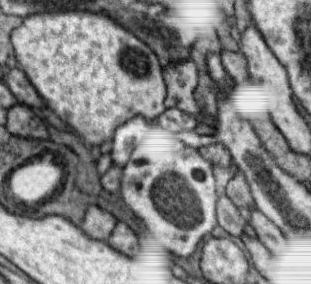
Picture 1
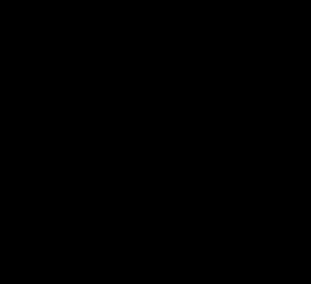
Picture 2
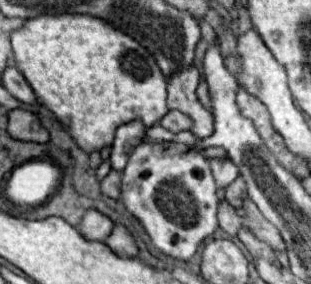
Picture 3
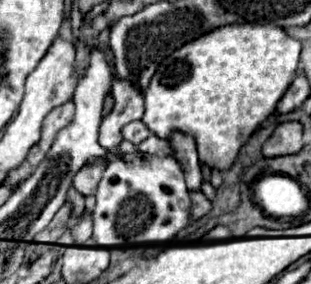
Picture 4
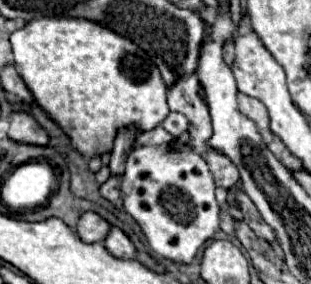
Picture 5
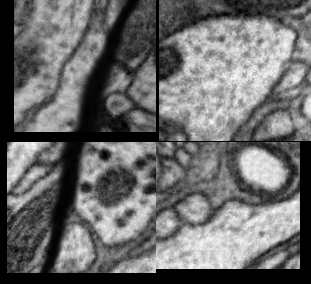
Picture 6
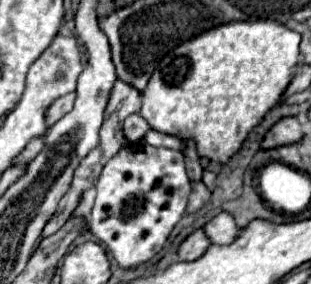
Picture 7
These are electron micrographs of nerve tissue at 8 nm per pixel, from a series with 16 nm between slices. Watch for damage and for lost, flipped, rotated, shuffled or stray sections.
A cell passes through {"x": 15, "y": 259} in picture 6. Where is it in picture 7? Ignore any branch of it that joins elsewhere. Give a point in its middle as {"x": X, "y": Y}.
{"x": 0, "y": 251}

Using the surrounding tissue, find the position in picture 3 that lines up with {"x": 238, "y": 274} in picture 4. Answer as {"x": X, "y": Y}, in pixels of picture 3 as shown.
{"x": 72, "y": 283}

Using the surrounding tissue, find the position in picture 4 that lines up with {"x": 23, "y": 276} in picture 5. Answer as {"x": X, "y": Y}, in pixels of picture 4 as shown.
{"x": 287, "y": 271}

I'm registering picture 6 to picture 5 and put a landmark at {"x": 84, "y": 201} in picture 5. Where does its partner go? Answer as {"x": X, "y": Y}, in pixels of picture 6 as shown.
{"x": 202, "y": 182}

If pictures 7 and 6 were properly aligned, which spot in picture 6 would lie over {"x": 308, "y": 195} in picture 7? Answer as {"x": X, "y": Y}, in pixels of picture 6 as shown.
{"x": 286, "y": 177}

